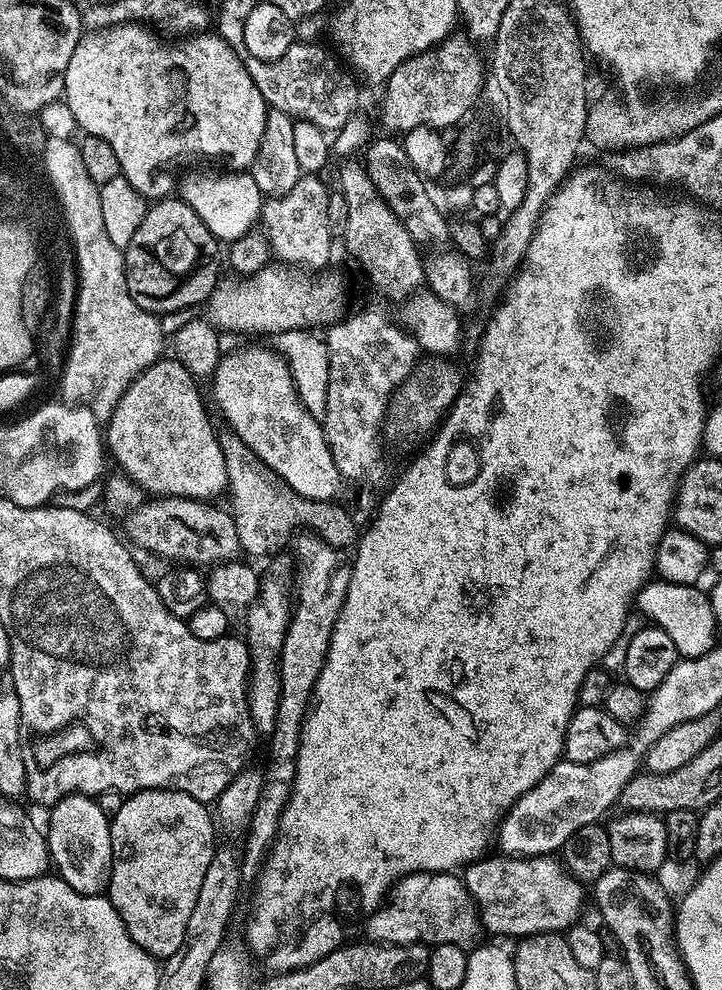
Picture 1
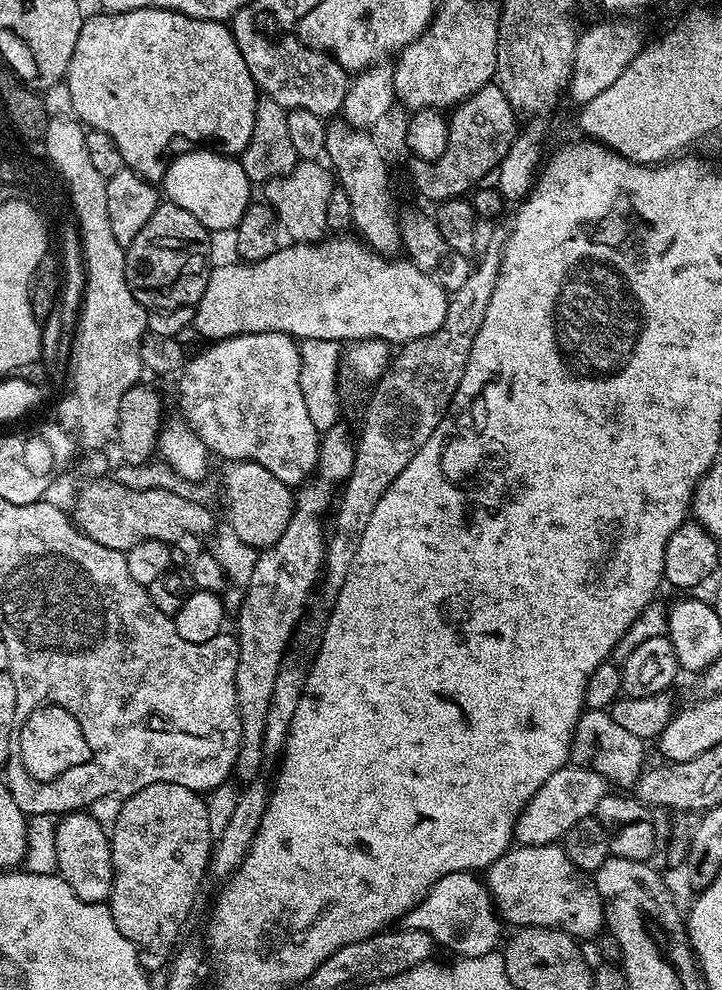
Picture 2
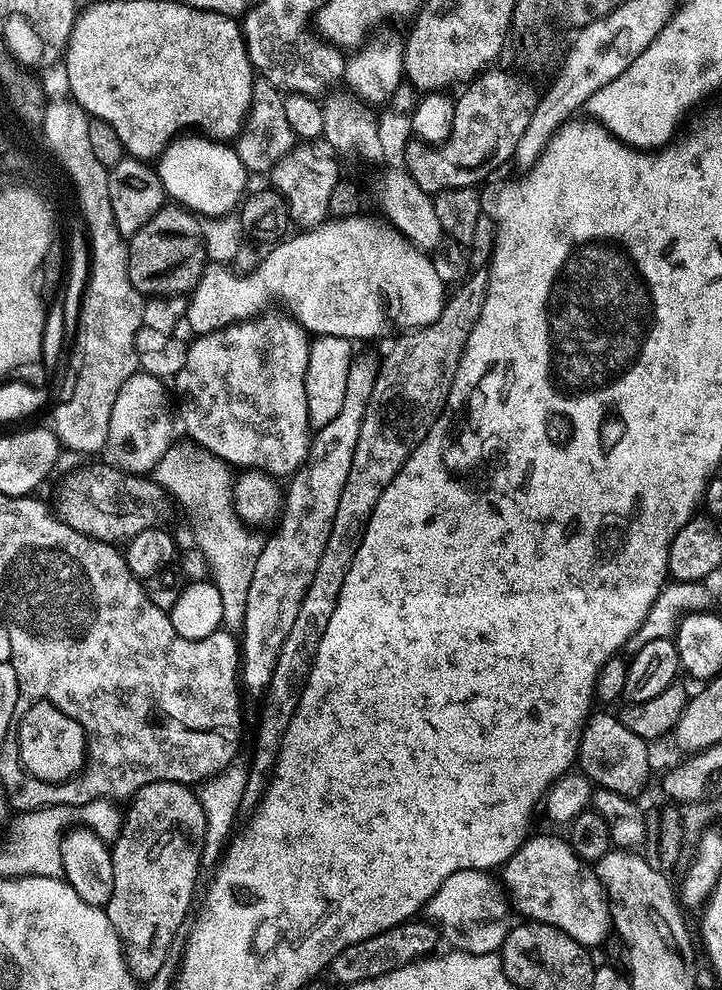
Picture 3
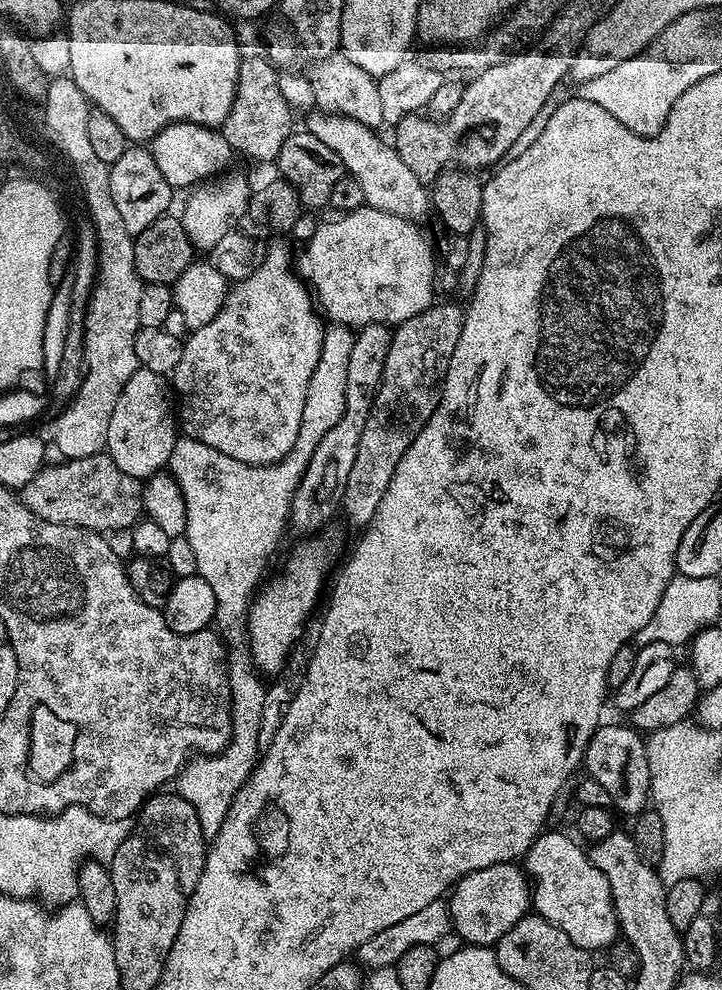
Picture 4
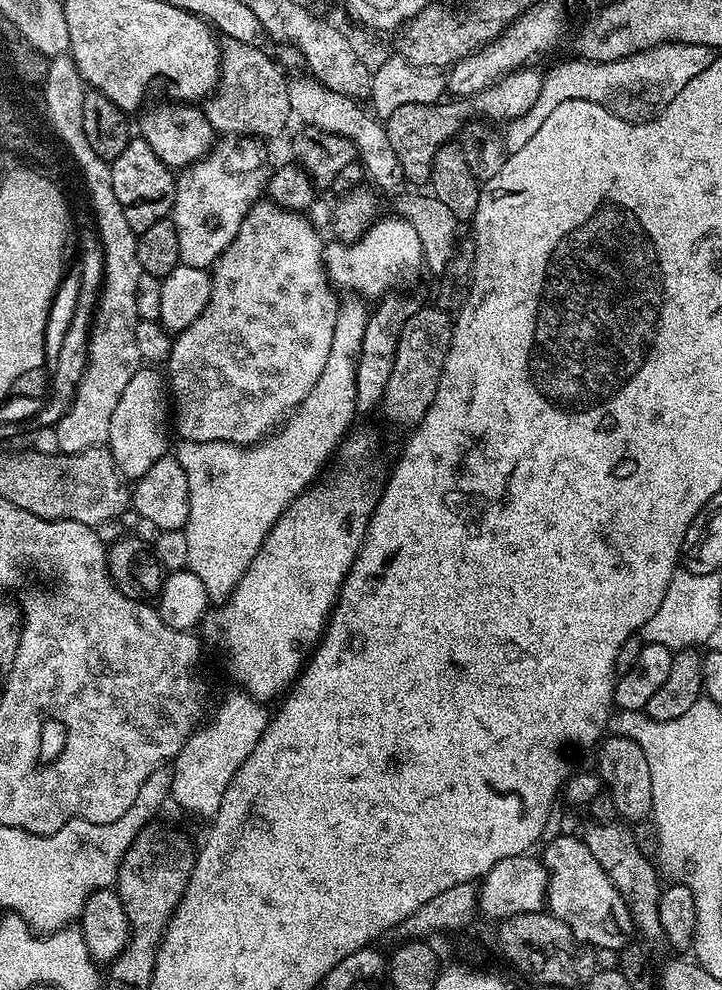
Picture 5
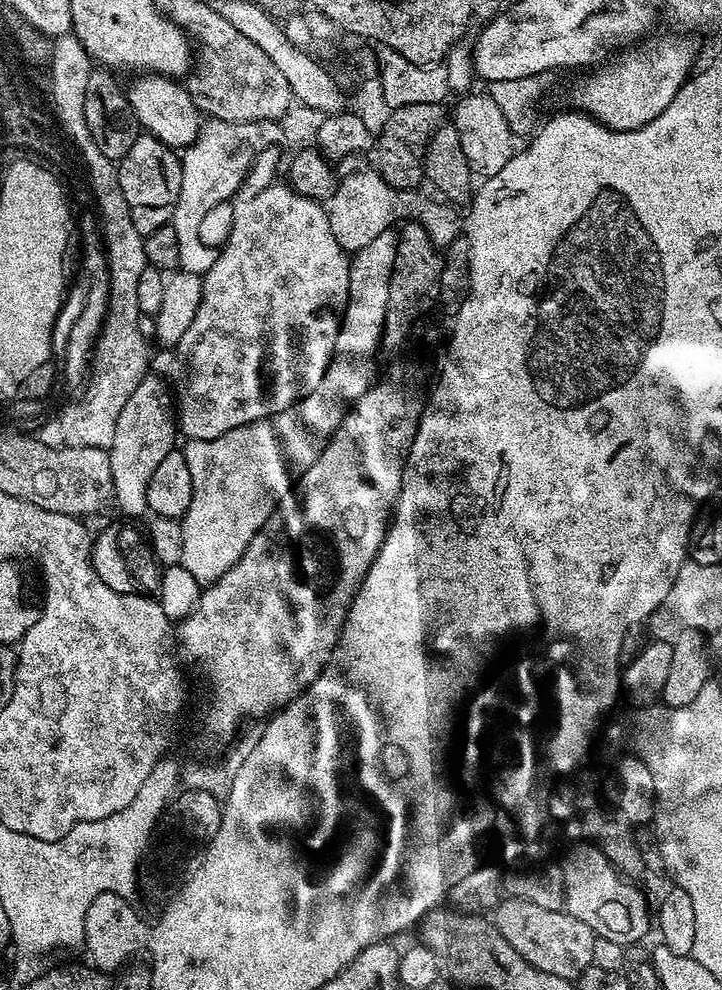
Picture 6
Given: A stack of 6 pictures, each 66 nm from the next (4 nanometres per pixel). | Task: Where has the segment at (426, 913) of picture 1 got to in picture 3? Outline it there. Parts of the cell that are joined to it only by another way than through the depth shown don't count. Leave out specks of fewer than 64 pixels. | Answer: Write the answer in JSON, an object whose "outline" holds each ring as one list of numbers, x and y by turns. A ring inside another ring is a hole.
{"outline":[[478,868,458,870,438,886,438,890,427,902,426,912,431,921,440,929,440,935,449,940,458,952,470,954,499,953,504,939,508,936,510,921,510,896,499,879,491,871]]}

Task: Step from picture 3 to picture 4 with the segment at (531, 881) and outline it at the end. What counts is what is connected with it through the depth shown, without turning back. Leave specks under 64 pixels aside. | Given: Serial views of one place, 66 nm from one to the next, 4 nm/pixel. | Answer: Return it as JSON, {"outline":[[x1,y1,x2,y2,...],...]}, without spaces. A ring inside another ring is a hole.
{"outline":[[545,830,536,837,522,857,522,867,532,885,532,908,535,915,546,918,570,942,589,950,607,949,621,935,606,874,588,861,588,853,579,848,564,832]]}

